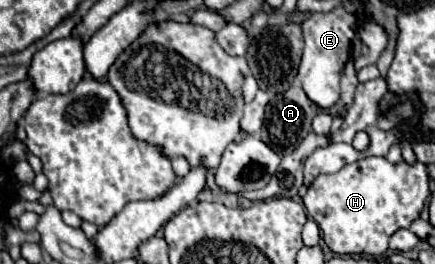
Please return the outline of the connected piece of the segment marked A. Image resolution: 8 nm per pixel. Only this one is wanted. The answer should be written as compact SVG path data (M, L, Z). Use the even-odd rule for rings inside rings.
M293 83L285 93L279 93L275 95L269 103L267 103L267 109L265 109L265 121L263 121L263 127L265 127L265 137L261 137L261 141L271 147L279 157L283 155L289 155L305 137L307 133L311 131L311 121L313 117L321 113L321 109L307 99L305 91L301 89L299 83Z

